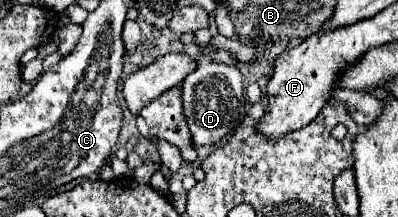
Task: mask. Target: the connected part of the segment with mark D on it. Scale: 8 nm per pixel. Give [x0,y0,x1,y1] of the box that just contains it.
[182,57,246,145]

